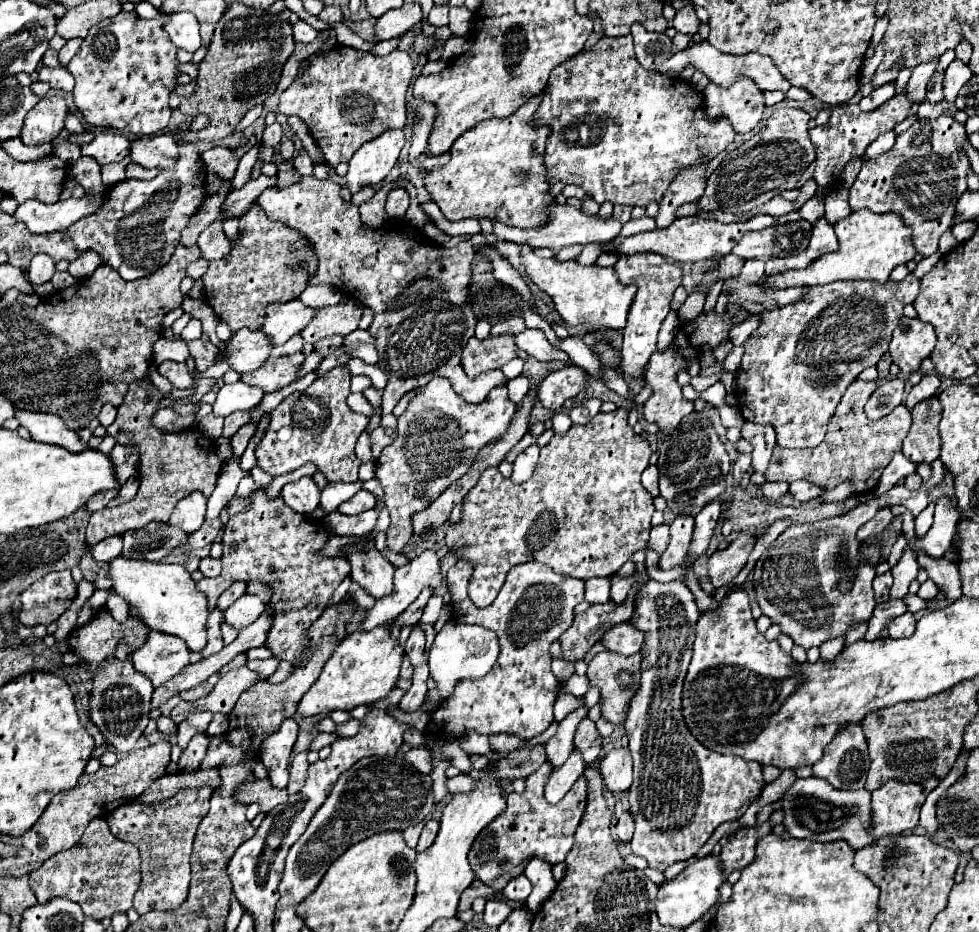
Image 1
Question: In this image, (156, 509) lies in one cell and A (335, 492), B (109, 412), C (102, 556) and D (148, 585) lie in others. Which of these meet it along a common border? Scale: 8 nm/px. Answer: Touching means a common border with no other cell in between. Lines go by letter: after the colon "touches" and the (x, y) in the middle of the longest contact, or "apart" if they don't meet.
A: apart
B: touches (113, 420)
C: touches (105, 538)
D: apart

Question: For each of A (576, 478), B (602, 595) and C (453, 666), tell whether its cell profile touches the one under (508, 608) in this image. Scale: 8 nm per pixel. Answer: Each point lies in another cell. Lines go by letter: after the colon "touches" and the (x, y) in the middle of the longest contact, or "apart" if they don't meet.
A: touches (505, 578)
B: touches (584, 589)
C: touches (492, 665)

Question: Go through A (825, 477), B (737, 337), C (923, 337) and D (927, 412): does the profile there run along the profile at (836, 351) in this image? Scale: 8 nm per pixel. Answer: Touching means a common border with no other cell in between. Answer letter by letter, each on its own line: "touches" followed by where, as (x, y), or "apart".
A: touches (827, 424)
B: touches (755, 330)
C: touches (892, 331)
D: apart

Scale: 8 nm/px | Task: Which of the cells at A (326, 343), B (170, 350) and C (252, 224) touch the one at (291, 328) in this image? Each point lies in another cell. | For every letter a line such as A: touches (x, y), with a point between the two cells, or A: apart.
A: apart
B: apart
C: touches (272, 303)

